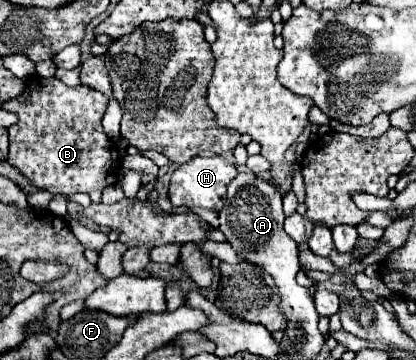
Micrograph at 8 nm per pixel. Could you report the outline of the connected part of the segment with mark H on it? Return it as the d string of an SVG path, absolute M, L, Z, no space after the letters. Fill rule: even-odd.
M213 155L213 157L193 157L191 161L187 161L185 165L181 165L179 169L173 171L171 185L169 185L169 199L175 207L197 205L197 207L219 211L225 203L227 185L235 179L235 175L237 175L237 167L231 159L223 159L223 157L217 157L217 155Z

